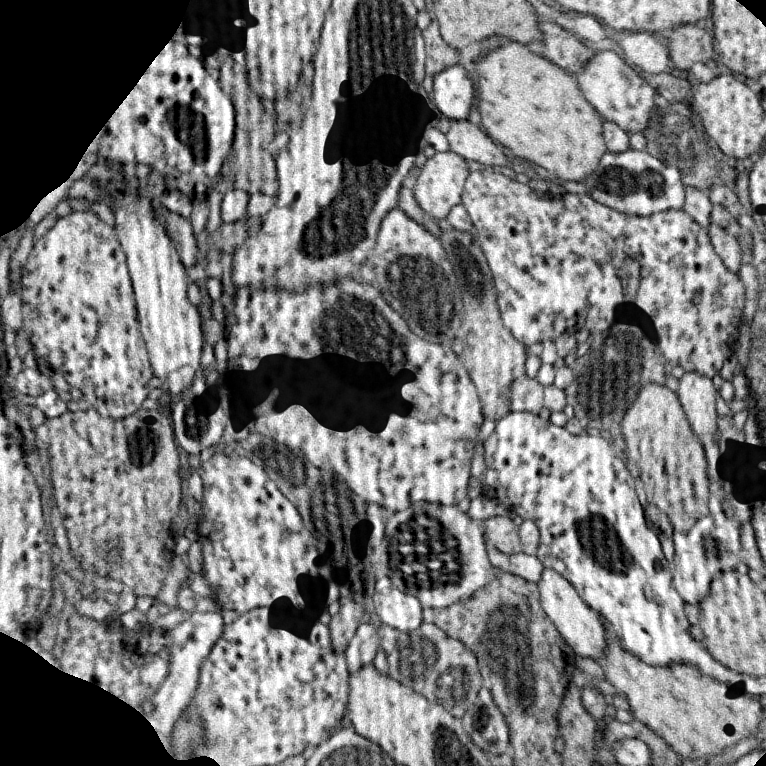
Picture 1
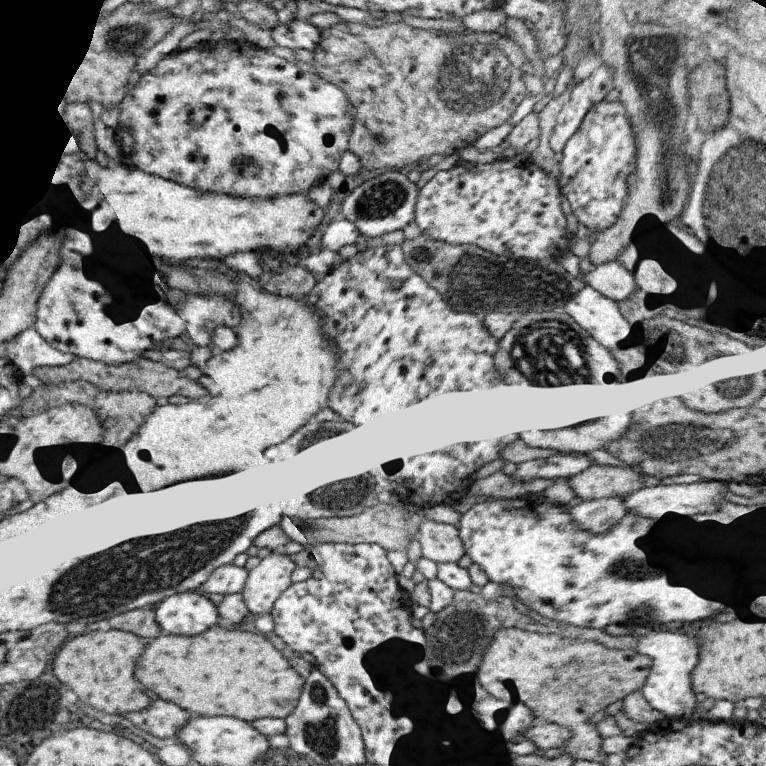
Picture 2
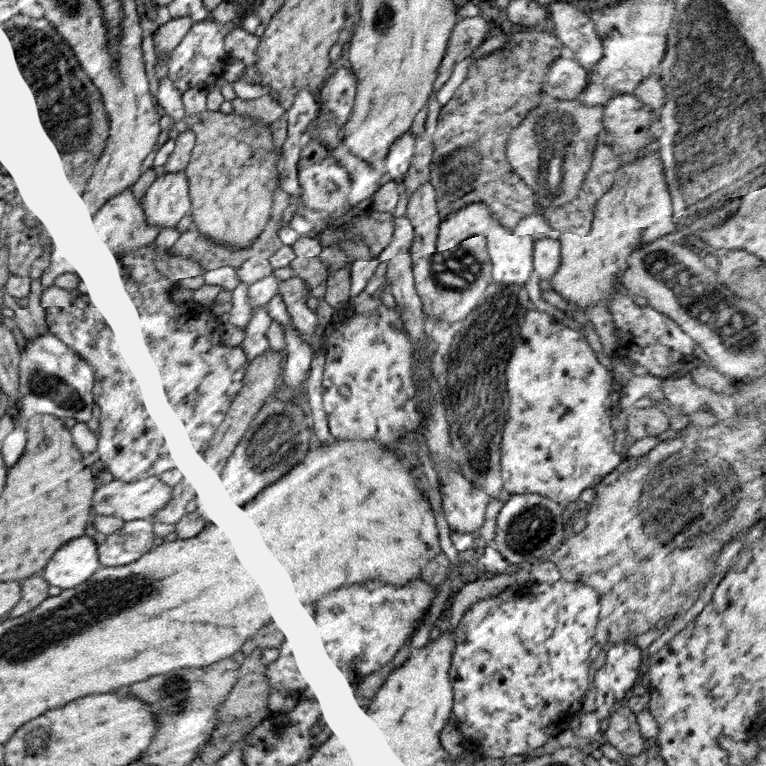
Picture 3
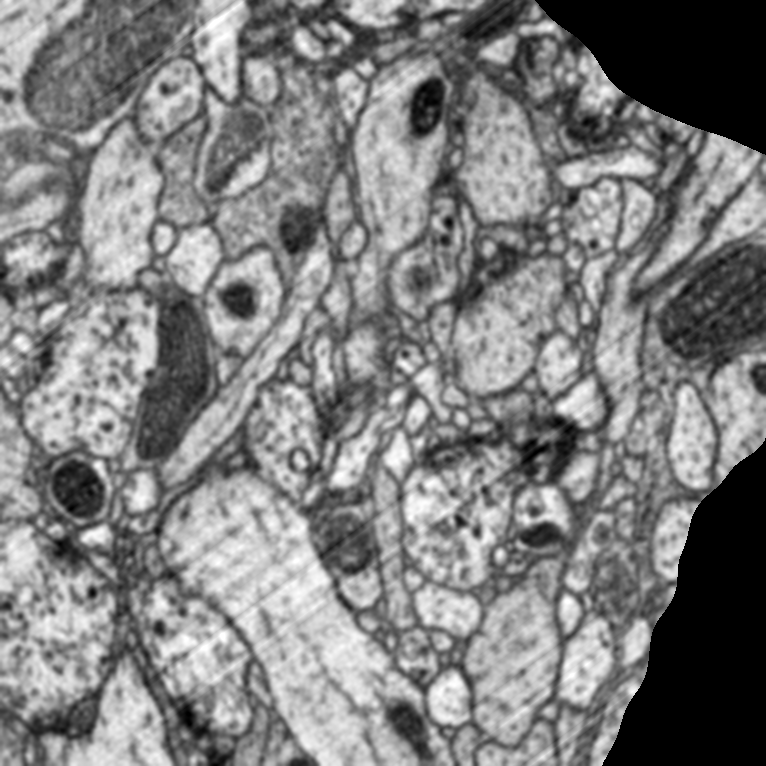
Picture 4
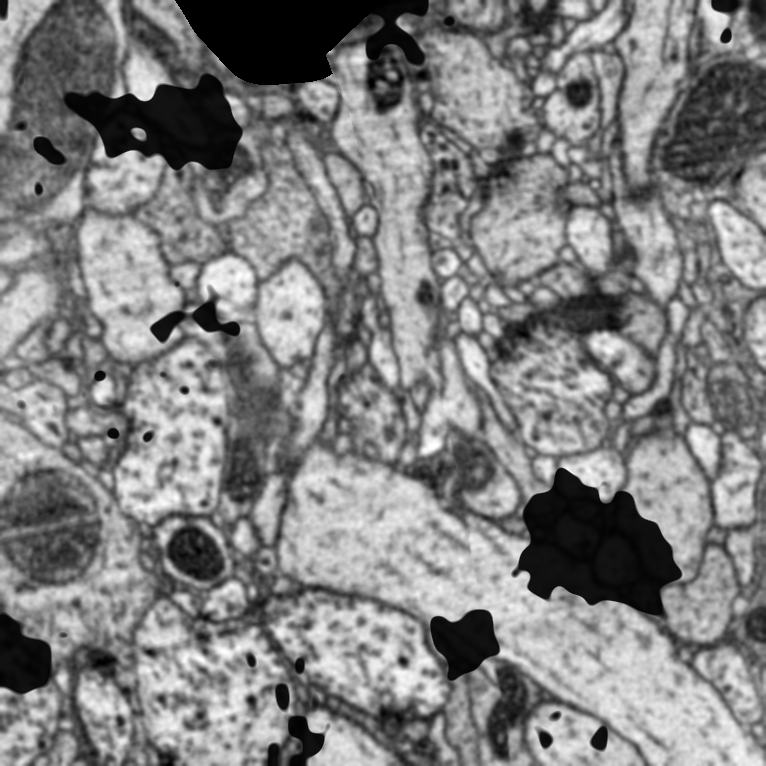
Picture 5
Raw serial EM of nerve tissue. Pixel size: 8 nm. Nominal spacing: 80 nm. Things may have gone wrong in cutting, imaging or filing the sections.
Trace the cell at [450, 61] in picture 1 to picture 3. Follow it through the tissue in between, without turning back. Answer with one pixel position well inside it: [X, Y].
[35, 591]

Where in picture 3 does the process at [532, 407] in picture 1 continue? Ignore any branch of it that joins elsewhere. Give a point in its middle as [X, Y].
[291, 292]

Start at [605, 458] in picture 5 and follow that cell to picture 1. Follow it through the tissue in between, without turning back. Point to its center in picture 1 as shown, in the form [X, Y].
[436, 189]

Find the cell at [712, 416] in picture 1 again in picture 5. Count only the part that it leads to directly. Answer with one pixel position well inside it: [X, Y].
[589, 231]

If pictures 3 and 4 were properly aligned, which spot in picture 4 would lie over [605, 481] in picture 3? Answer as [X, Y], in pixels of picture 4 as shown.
[28, 425]

